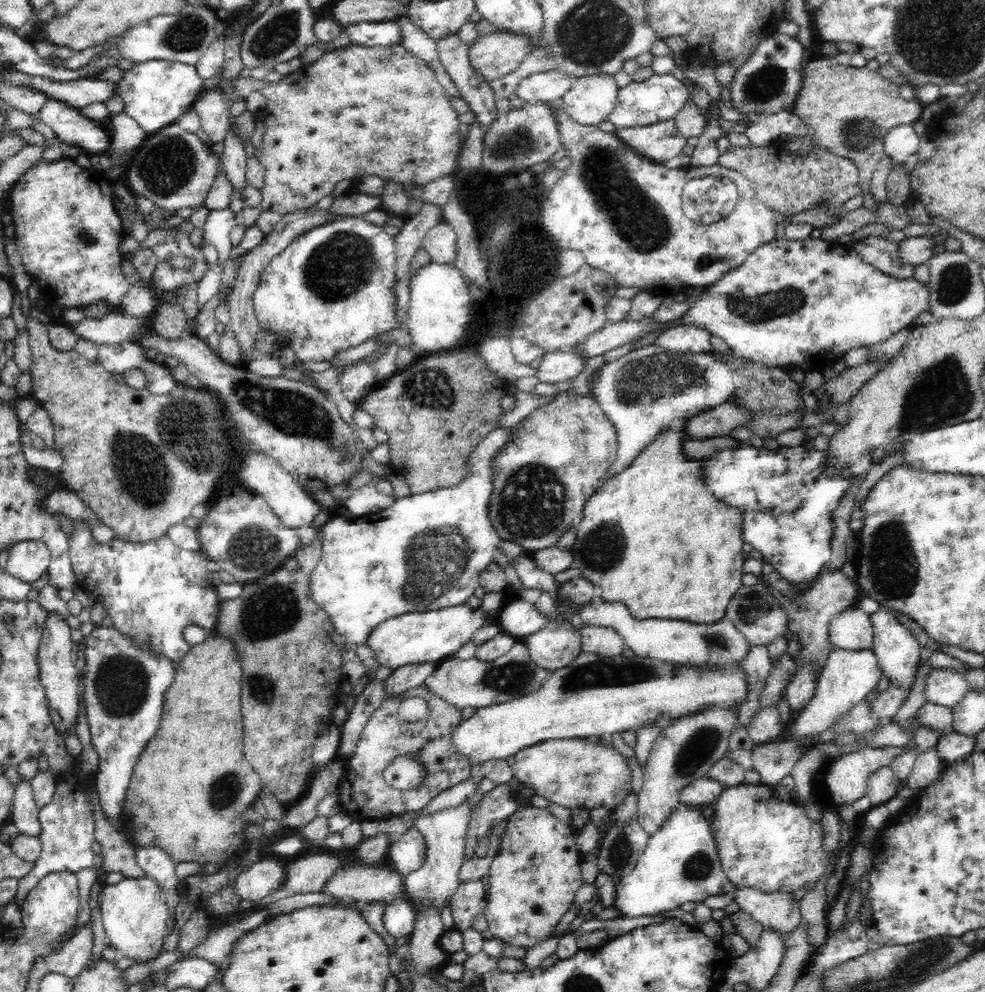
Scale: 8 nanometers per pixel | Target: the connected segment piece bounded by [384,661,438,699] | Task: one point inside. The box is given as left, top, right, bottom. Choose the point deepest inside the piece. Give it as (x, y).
(409, 676)

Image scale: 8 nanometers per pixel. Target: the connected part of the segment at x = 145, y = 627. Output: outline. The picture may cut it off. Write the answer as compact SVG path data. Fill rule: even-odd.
M86 520L74 523L76 530L70 535L69 555L79 587L87 590L92 598L95 598L95 602L103 604L108 617L112 619L113 626L126 636L130 636L135 644L151 644L155 652L177 663L186 656L191 647L184 639L186 626L193 624L204 630L214 631L221 601L215 587L208 586L206 574L209 571L206 565L209 559L202 552L176 546L167 534L158 537L158 540L148 540L144 543L113 538L106 544L100 544L90 536Z

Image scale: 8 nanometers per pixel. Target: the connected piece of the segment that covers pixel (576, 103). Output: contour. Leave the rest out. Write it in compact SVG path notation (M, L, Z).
M592 74L592 76L575 78L571 89L561 96L560 107L578 124L598 125L602 120L607 120L612 112L618 89L612 74Z

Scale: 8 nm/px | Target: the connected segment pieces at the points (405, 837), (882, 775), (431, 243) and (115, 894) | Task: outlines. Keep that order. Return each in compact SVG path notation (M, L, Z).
M412 828L394 840L394 844L390 844L387 858L392 862L393 870L406 877L420 870L426 859L426 848L422 832Z
M882 766L870 775L865 796L870 798L871 806L884 805L890 798L897 796L903 782L894 774L889 766Z
M440 222L430 227L421 247L428 251L431 261L452 264L457 255L457 234L454 227Z
M124 877L116 885L107 885L100 894L100 912L103 927L110 940L110 948L136 962L150 962L162 954L168 906L165 896L157 881L151 877Z

